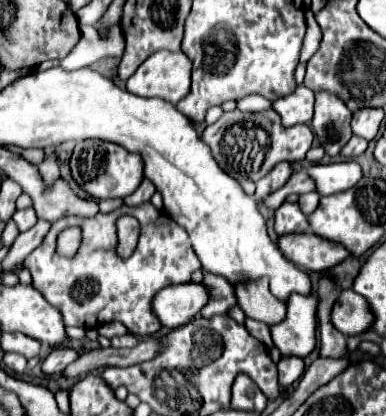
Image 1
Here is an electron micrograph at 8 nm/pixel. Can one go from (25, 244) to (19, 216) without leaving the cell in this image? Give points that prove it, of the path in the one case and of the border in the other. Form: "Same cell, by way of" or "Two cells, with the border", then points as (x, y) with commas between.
Two cells, with the border (21, 232), (28, 231), (28, 229), (34, 227), (34, 225), (36, 225), (36, 223), (39, 221), (39, 219)

